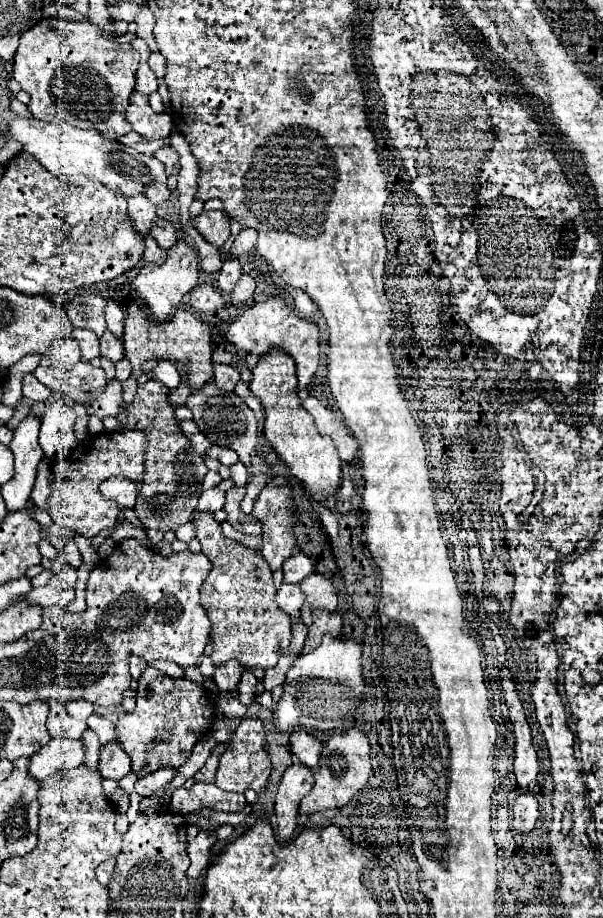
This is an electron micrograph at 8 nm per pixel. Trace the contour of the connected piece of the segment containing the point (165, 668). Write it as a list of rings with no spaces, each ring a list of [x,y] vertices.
[[[155,660],[151,666],[157,668],[170,677],[184,677],[184,669],[174,662]]]

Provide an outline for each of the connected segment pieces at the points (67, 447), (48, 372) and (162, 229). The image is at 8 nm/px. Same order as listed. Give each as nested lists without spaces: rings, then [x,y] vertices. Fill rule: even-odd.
[[[64,399],[54,401],[48,411],[42,415],[40,425],[40,447],[46,457],[58,459],[68,457],[72,449],[78,445],[74,435],[74,419],[76,413],[70,405],[64,403]]]
[[[38,365],[36,371],[34,371],[34,375],[36,375],[36,379],[38,379],[40,383],[46,385],[52,377],[58,375],[58,371],[56,371],[56,367],[42,367],[42,365]]]
[[[156,219],[152,229],[150,229],[150,235],[156,239],[156,243],[162,247],[162,249],[170,249],[174,243],[176,243],[176,231],[172,227],[170,221],[166,219]]]

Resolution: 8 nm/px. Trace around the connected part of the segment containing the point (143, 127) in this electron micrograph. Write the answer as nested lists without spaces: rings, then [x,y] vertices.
[[[132,93],[132,101],[126,111],[126,119],[132,123],[132,129],[144,139],[166,139],[174,127],[172,117],[166,113],[154,113],[148,105],[148,99],[140,93]]]

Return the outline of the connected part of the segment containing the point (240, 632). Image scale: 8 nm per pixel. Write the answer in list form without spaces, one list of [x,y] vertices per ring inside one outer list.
[[[196,513],[196,539],[204,555],[212,563],[212,571],[200,587],[200,601],[212,623],[212,661],[224,663],[238,659],[246,667],[272,669],[280,655],[290,645],[290,615],[286,615],[274,601],[276,587],[272,585],[272,571],[258,549],[250,549],[238,541],[226,539],[220,523],[212,513]]]

